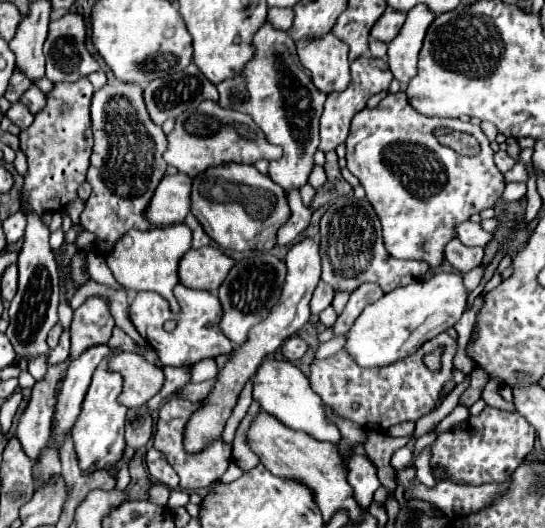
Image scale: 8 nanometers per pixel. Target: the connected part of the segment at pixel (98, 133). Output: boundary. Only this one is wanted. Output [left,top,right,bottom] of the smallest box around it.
[81,81,167,255]

